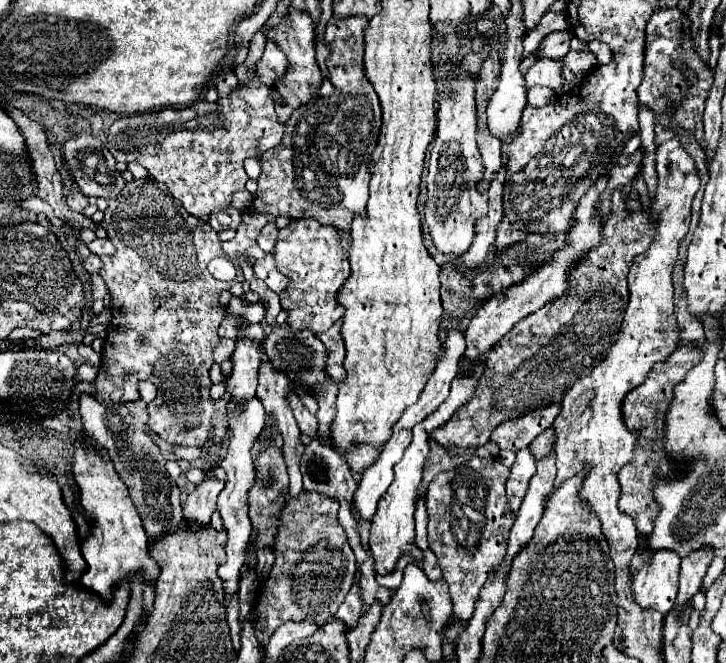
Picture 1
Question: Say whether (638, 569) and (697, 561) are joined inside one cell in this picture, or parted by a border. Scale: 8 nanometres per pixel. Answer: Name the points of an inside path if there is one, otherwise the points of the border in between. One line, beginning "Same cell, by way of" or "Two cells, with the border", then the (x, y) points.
Two cells, with the border (675, 608), (675, 601), (679, 592), (679, 577), (682, 559)

